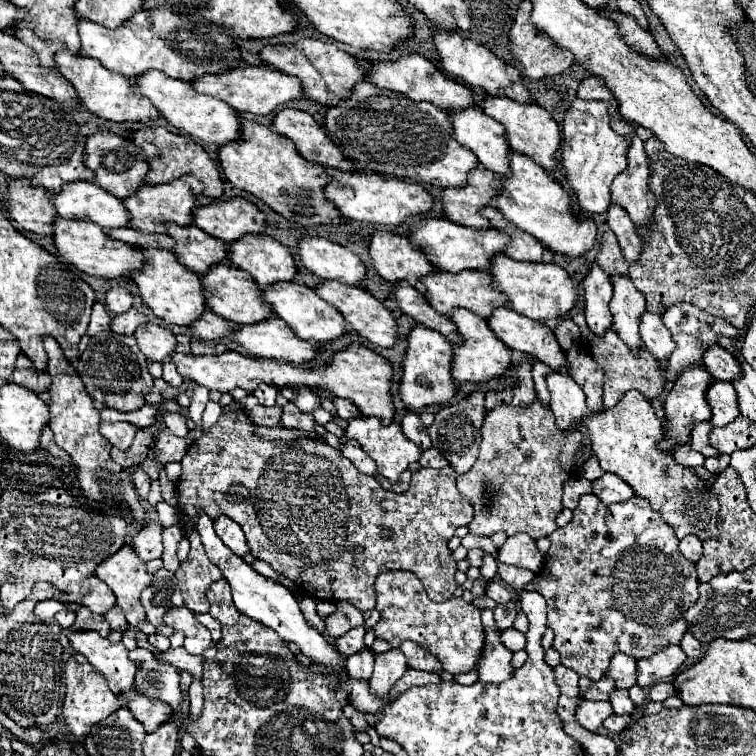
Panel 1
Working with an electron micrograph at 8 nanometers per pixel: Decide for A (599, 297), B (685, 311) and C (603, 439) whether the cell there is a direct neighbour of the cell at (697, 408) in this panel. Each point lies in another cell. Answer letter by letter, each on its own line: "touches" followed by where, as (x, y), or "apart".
A: apart
B: touches (690, 367)
C: touches (661, 438)

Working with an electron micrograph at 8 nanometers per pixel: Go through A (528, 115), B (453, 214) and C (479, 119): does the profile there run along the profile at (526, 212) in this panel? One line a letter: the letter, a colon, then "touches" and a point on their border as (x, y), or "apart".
A: touches (529, 157)
B: touches (497, 190)
C: touches (508, 164)

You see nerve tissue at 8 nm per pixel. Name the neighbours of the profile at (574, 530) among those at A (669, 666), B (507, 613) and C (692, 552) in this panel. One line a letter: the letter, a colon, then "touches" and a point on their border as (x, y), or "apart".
A: touches (658, 651)
B: apart
C: touches (683, 554)

